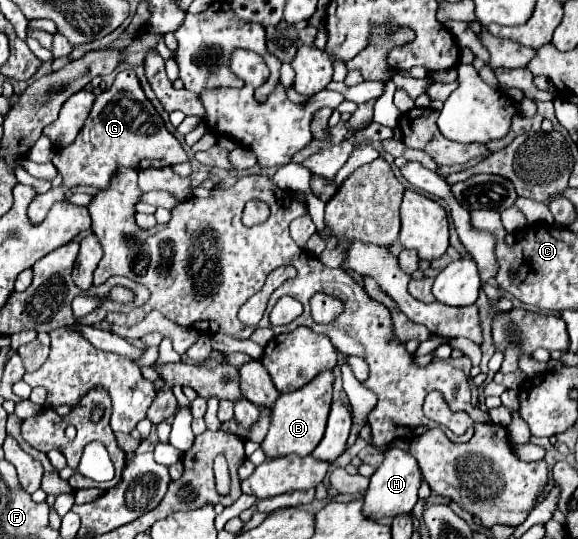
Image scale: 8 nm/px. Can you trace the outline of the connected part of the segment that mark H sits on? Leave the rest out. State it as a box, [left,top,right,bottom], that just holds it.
[364,449,422,519]

